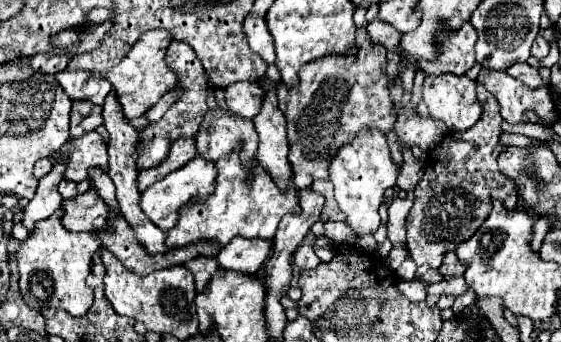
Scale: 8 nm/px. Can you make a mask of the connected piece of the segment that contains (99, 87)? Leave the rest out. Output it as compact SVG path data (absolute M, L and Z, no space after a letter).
M61 71L55 75L63 91L73 101L91 101L95 105L103 105L111 85L105 77L91 71Z

